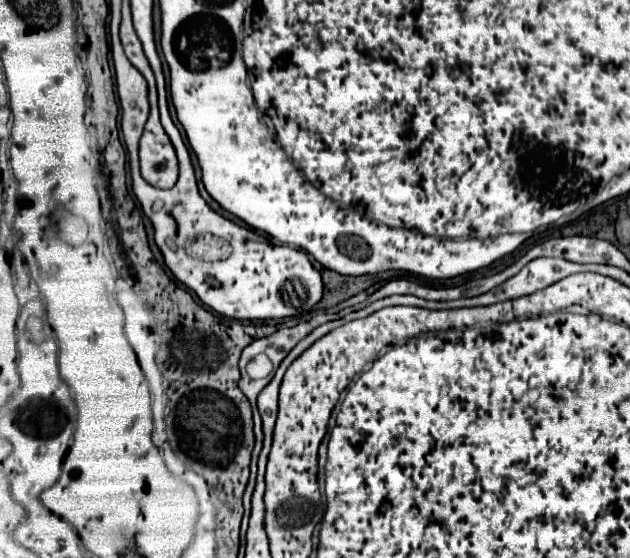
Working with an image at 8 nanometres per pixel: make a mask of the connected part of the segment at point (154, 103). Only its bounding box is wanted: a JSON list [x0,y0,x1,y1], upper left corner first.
[140,81,178,189]

